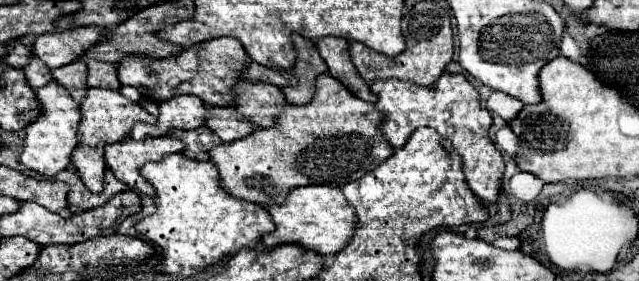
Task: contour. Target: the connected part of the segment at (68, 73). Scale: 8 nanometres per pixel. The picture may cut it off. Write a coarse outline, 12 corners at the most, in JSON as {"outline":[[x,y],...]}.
{"outline":[[76,61],[52,75],[78,101],[78,91],[88,89],[88,67]]}

